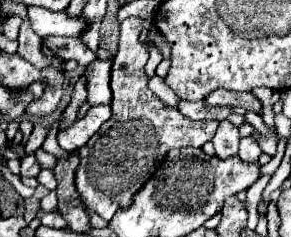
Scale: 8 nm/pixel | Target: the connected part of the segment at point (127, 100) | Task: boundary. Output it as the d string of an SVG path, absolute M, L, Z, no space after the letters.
M129 17L121 23L119 47L117 47L117 55L113 57L113 67L111 67L111 91L113 91L111 109L113 109L113 115L107 123L101 125L99 133L95 133L79 149L81 163L75 171L75 189L77 189L79 197L83 199L85 207L97 211L105 221L109 221L117 209L129 207L133 195L153 175L153 171L165 159L169 149L173 149L173 147L181 149L181 147L189 147L189 145L203 147L207 141L213 139L217 125L219 125L219 121L193 121L193 119L181 115L175 107L167 107L165 103L161 103L161 99L153 91L149 91L149 87L147 87L149 77L143 71L143 67L149 59L149 49L139 41L139 33L141 33L141 29L151 29L151 27L153 25L149 21L137 19L137 17Z

